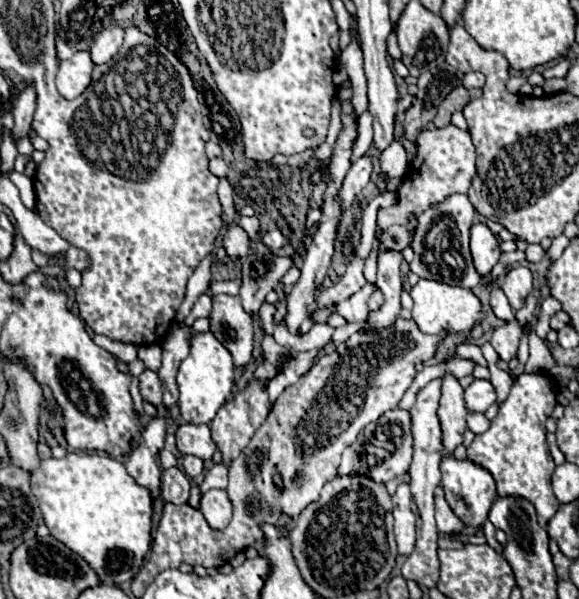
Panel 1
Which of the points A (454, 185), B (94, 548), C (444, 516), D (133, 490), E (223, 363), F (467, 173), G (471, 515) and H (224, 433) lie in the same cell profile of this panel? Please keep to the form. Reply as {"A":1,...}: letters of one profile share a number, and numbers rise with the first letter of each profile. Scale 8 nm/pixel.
{"A":1,"B":2,"C":3,"D":2,"E":4,"F":1,"G":5,"H":6}

